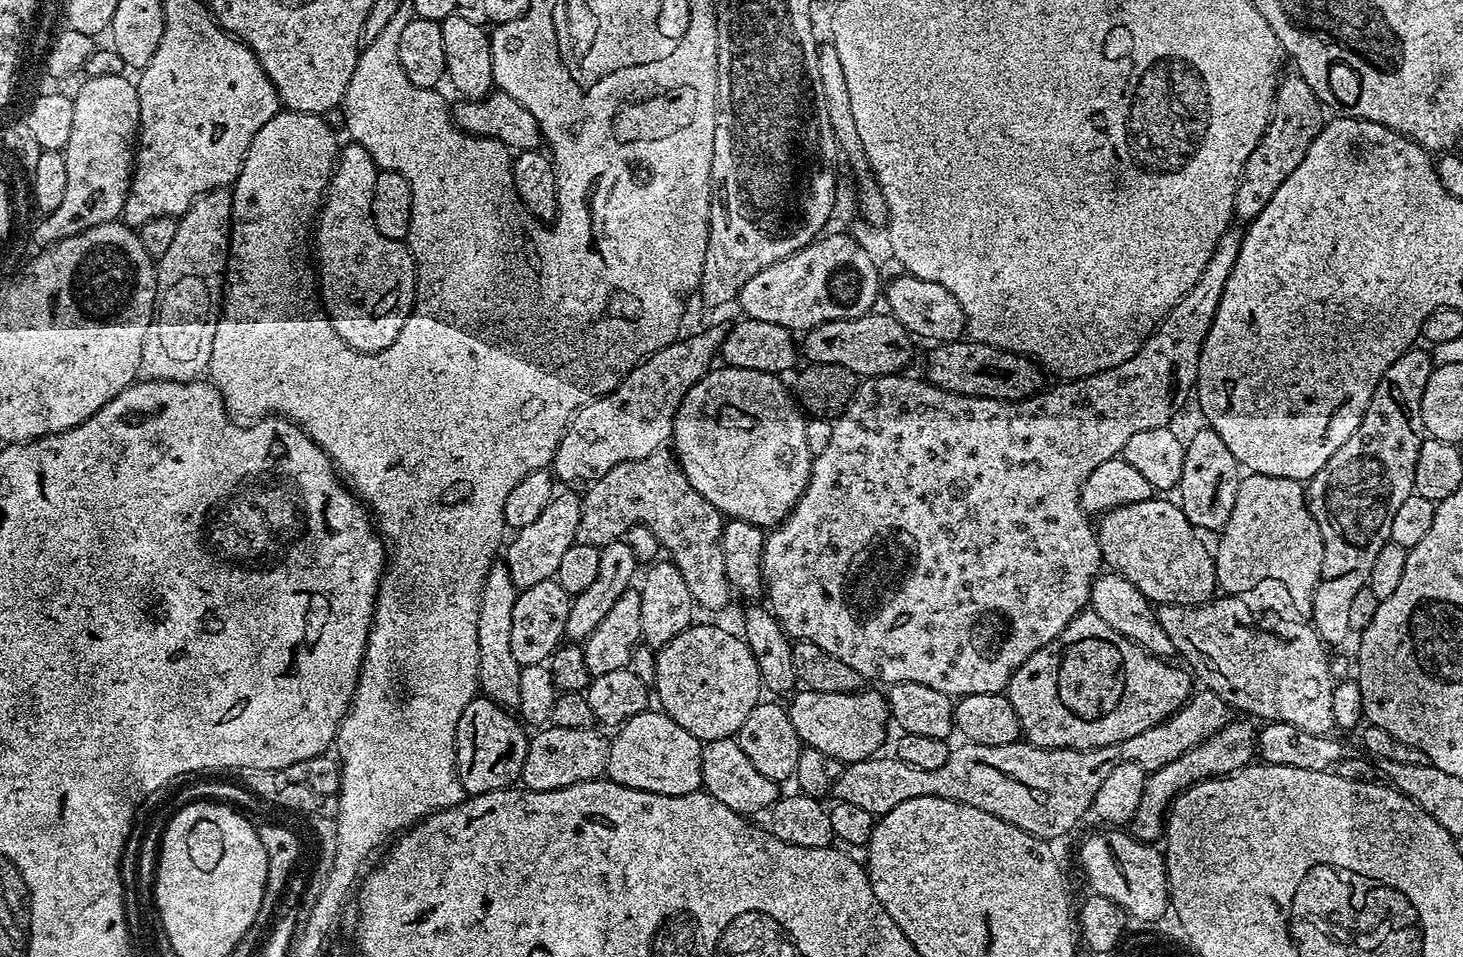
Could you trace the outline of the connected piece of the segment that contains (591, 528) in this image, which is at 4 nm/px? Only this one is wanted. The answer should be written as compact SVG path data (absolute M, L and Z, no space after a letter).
M661 450L634 462L622 462L593 479L591 484L592 489L582 496L578 535L581 541L603 546L621 539L635 524L641 524L658 538L667 559L678 566L678 574L682 574L682 582L686 582L686 590L690 590L697 609L720 612L727 606L730 585L720 545L725 517L690 486L679 460L671 451Z

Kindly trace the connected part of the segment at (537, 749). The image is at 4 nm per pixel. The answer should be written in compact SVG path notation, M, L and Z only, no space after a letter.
M545 726L539 729L528 741L526 762L520 775L523 787L535 792L549 792L574 786L578 782L601 779L608 767L609 741L603 740L596 731L595 727L566 730Z

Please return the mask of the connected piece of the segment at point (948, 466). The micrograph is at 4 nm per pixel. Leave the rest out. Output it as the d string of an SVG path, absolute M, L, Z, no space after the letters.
M1225 234L1222 238L1218 238L1218 246L1214 246L1214 250L1210 254L1210 262L1206 262L1202 274L1194 282L1192 289L1168 311L1168 315L1160 321L1160 327L1141 344L1136 355L1131 356L1126 362L1122 362L1116 368L1108 368L1104 372L1095 372L1092 376L1072 378L1067 382L1056 382L1056 385L1049 392L1037 391L1026 400L995 400L985 396L967 396L957 392L947 392L945 388L940 388L937 384L929 384L927 379L911 380L908 374L869 376L861 379L857 383L856 392L853 394L852 400L845 406L844 411L835 417L834 423L836 425L833 426L832 433L829 434L828 441L824 444L824 449L815 453L812 461L812 470L808 473L808 485L805 486L803 494L800 495L800 501L793 506L791 512L788 513L788 517L783 520L779 527L767 533L764 541L764 553L762 554L760 565L764 575L766 596L768 592L769 602L767 601L767 603L770 605L772 615L775 616L785 633L793 641L805 640L806 642L814 642L818 646L822 646L822 650L826 650L826 654L834 654L834 658L838 658L838 662L846 662L846 666L850 666L850 670L858 670L858 674L865 681L885 680L885 685L888 686L901 684L902 682L922 682L922 686L930 686L934 690L942 690L942 694L953 698L969 696L970 694L1003 693L1008 687L1009 678L1015 674L1018 666L1022 666L1022 662L1026 662L1026 658L1030 658L1030 654L1037 652L1043 644L1051 642L1053 637L1058 635L1061 629L1079 612L1085 611L1086 605L1090 600L1091 583L1101 571L1102 561L1093 525L1091 523L1088 525L1089 517L1084 509L1080 507L1080 488L1086 482L1086 478L1090 478L1094 466L1102 466L1102 462L1117 459L1123 453L1126 442L1130 442L1130 438L1135 432L1150 430L1151 428L1169 427L1173 423L1171 420L1172 415L1176 412L1176 407L1183 402L1184 395L1187 392L1189 395L1193 391L1198 362L1200 361L1200 351L1206 342L1206 334L1210 330L1214 314L1218 310L1218 302L1222 298L1222 290L1226 286L1226 278L1230 278L1230 270L1234 270L1234 262L1238 262L1241 237L1232 235Z

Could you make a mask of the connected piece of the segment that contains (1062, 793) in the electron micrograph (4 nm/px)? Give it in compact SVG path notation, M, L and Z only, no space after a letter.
M1201 687L1193 691L1181 708L1168 720L1155 724L1150 730L1142 730L1142 734L1134 734L1134 738L1126 738L1117 744L1101 748L1039 748L1027 742L1017 742L1006 746L986 746L971 742L961 743L961 748L953 747L948 753L946 762L938 766L938 770L922 770L918 766L910 766L896 759L895 755L877 754L867 760L859 760L853 764L845 764L840 777L831 781L830 792L836 800L854 802L854 806L862 806L874 818L879 818L894 810L898 802L910 802L910 798L946 798L950 802L958 802L966 806L974 806L978 810L986 810L986 814L994 814L994 818L1002 818L1002 822L1018 826L1031 836L1037 836L1045 842L1056 842L1092 807L1094 794L1098 794L1098 786L1106 779L1106 774L1113 764L1134 762L1143 772L1156 771L1166 760L1181 753L1186 748L1193 748L1206 737L1220 732L1228 725L1230 709L1226 701L1218 698L1209 688Z

